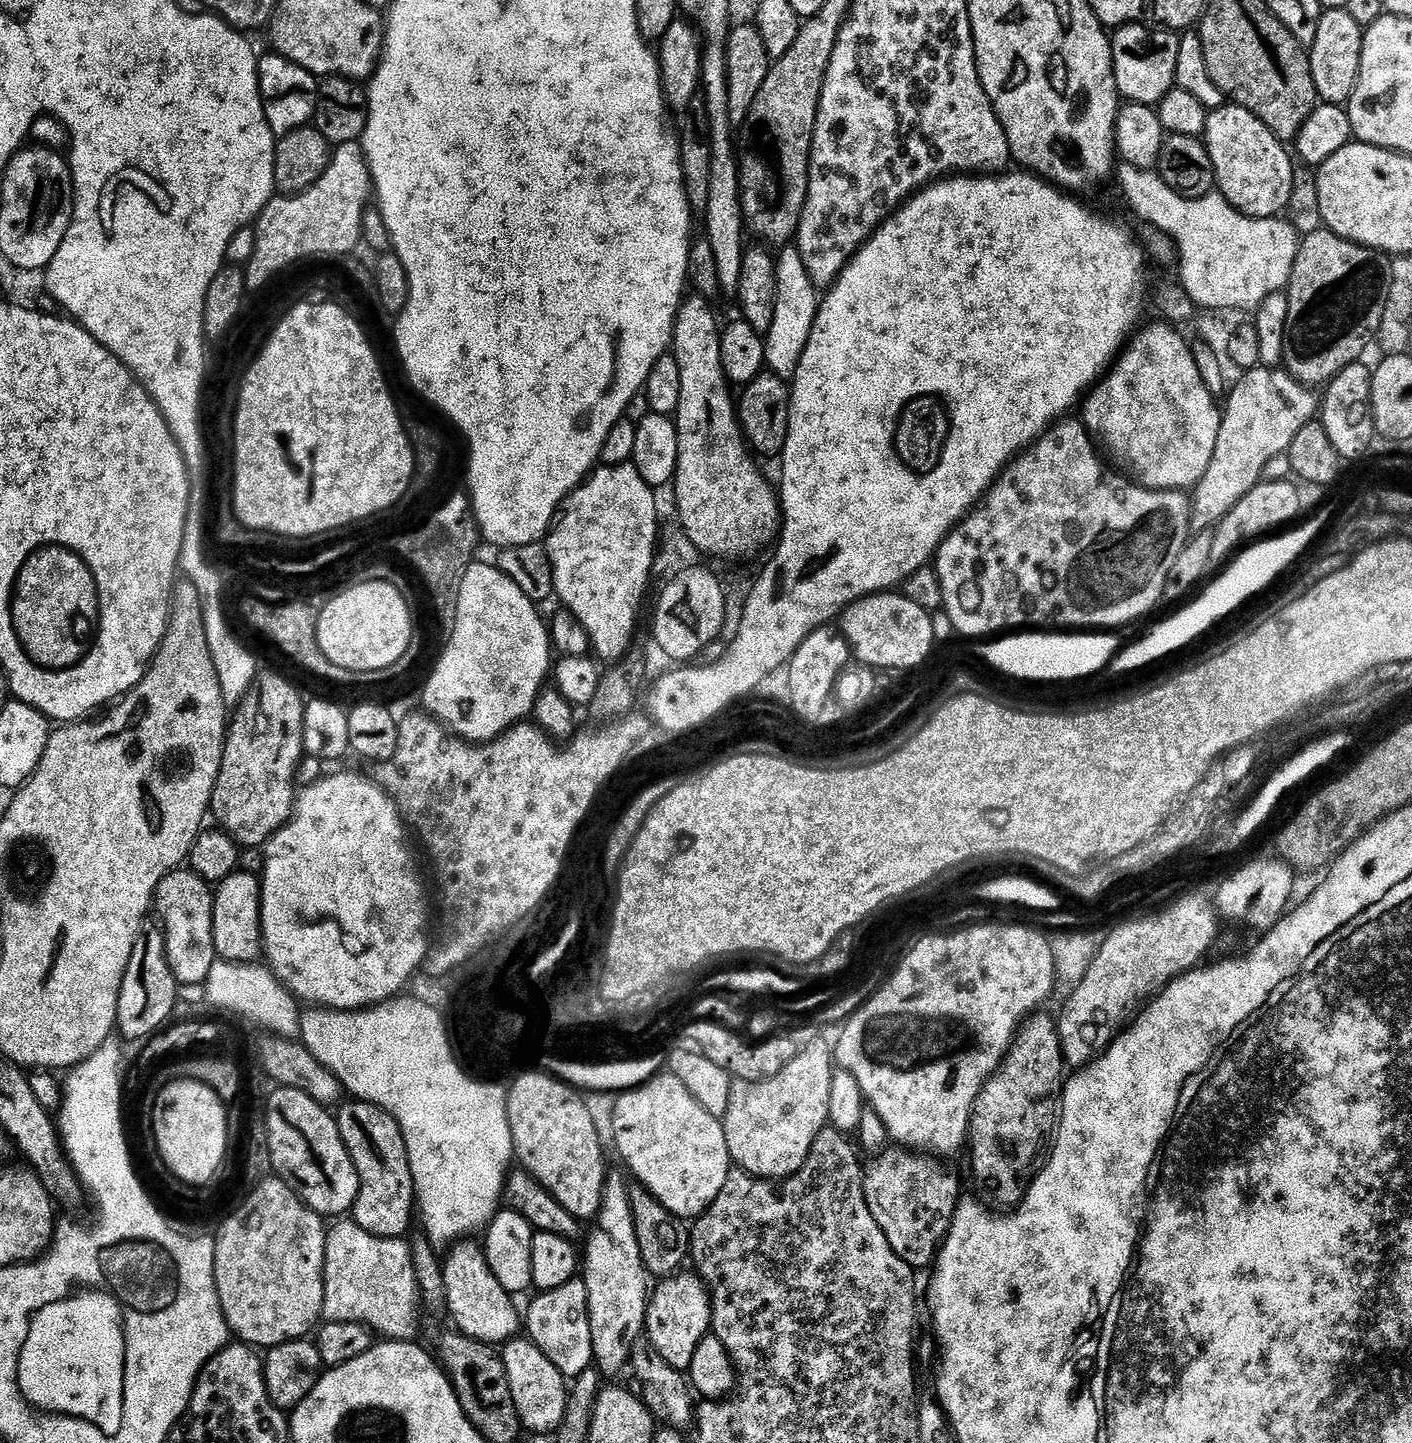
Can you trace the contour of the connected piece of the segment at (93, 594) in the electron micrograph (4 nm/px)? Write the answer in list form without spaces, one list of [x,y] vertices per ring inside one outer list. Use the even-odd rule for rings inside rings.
[[[68,540],[28,544],[28,552],[16,552],[16,572],[4,572],[4,624],[8,624],[16,648],[30,648],[46,664],[64,666],[74,662],[82,648],[100,648],[100,636],[104,636],[104,588],[100,588],[96,564],[76,544],[68,544]]]

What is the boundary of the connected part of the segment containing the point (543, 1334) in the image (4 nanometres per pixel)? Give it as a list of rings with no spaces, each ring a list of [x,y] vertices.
[[[574,1278],[549,1292],[540,1292],[526,1312],[526,1332],[565,1378],[580,1376],[593,1363],[591,1322],[588,1319],[587,1290],[583,1279]]]

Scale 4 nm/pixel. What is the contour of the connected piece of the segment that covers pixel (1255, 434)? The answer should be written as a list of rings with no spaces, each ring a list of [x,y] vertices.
[[[1256,366],[1253,372],[1248,372],[1236,385],[1232,388],[1232,393],[1228,396],[1228,405],[1223,405],[1222,415],[1220,417],[1220,429],[1218,430],[1218,442],[1214,446],[1214,458],[1210,458],[1210,466],[1206,466],[1206,474],[1202,474],[1202,478],[1196,483],[1196,487],[1190,496],[1192,506],[1192,522],[1190,525],[1191,531],[1207,533],[1209,530],[1215,529],[1222,518],[1226,518],[1226,514],[1230,514],[1230,510],[1234,510],[1234,506],[1238,506],[1238,502],[1242,502],[1242,498],[1246,498],[1246,494],[1250,494],[1250,490],[1254,490],[1256,485],[1261,483],[1262,477],[1265,475],[1264,467],[1271,462],[1275,456],[1280,456],[1292,443],[1301,439],[1305,426],[1312,421],[1315,421],[1318,416],[1318,396],[1315,391],[1309,390],[1305,385],[1297,382],[1292,376],[1288,375],[1287,371],[1277,370],[1272,366]]]

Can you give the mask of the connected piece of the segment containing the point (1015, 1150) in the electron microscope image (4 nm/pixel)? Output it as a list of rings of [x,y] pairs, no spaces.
[[[1042,1013],[1029,1016],[1020,1025],[1008,1055],[996,1073],[982,1086],[978,1098],[972,1104],[972,1117],[968,1123],[966,1140],[970,1148],[972,1144],[972,1176],[981,1194],[1001,1204],[1004,1210],[1019,1204],[1028,1185],[1036,1179],[1058,1124],[1058,1101],[1066,1088],[1066,1063],[1057,1021]]]

